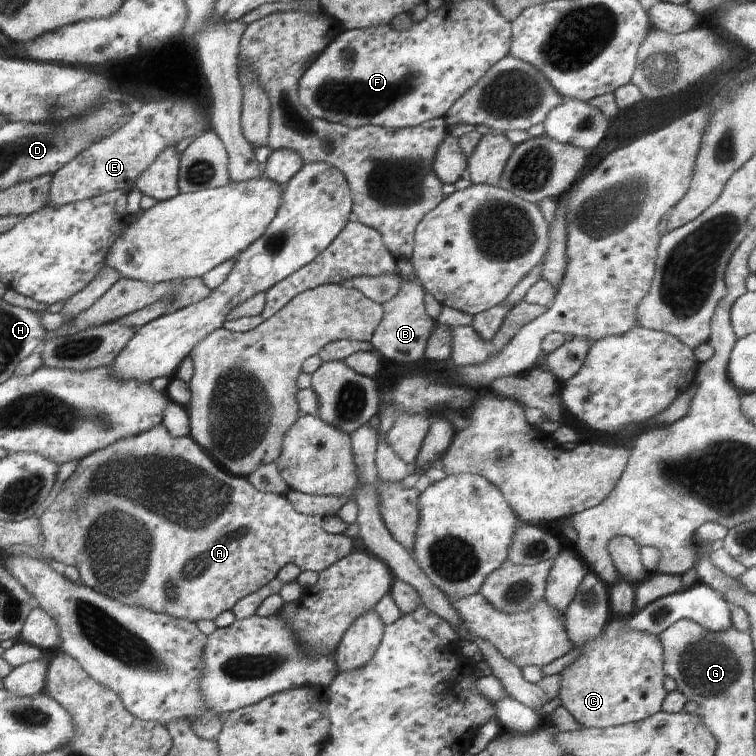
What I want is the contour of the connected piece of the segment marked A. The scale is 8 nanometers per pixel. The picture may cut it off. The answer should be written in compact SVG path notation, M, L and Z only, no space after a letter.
M158 425L139 435L123 438L113 442L105 449L86 455L78 461L76 470L68 476L58 492L39 515L39 523L44 537L42 547L33 547L26 544L13 544L9 549L3 550L15 556L36 558L46 556L66 566L72 565L78 569L81 583L96 592L101 592L108 598L114 598L119 603L128 606L138 606L155 613L164 613L177 619L186 619L191 623L198 620L214 620L224 610L232 607L242 598L256 592L265 584L276 578L278 571L288 563L295 564L301 571L312 570L321 572L332 566L336 561L350 554L353 537L339 534L333 535L322 528L323 519L316 515L298 513L286 494L260 492L246 477L231 475L222 469L191 436L174 438L164 428Z

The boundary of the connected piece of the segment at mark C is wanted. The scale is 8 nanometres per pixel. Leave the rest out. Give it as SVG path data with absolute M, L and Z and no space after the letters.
M610 617L601 638L588 643L582 649L582 656L560 673L561 705L584 727L606 728L628 723L637 723L661 711L667 692L664 689L663 646L659 637L644 631L624 631L628 619Z

